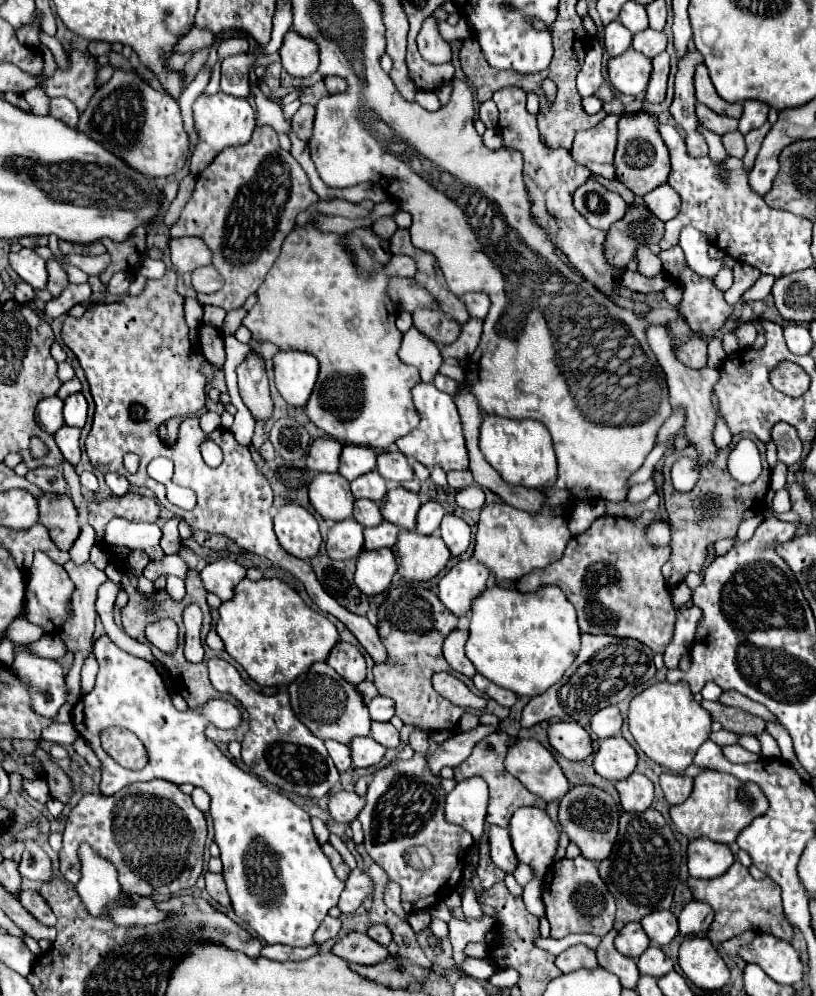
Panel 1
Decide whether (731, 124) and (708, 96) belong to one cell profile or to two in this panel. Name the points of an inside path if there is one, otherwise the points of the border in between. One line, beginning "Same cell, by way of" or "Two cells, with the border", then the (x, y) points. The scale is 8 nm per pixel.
Two cells, with the border (697, 102), (707, 105), (718, 115), (739, 119)

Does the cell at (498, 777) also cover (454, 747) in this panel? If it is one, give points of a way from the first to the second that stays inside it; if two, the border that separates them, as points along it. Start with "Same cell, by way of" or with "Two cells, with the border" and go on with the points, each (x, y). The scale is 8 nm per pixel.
Two cells, with the border (453, 768), (460, 766), (462, 761), (468, 759), (480, 741), (483, 741), (488, 735), (494, 734), (499, 730)

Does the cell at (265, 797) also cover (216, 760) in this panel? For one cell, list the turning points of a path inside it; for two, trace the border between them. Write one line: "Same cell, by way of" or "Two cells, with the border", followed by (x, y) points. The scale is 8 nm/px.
Same cell, by way of (243, 783)

